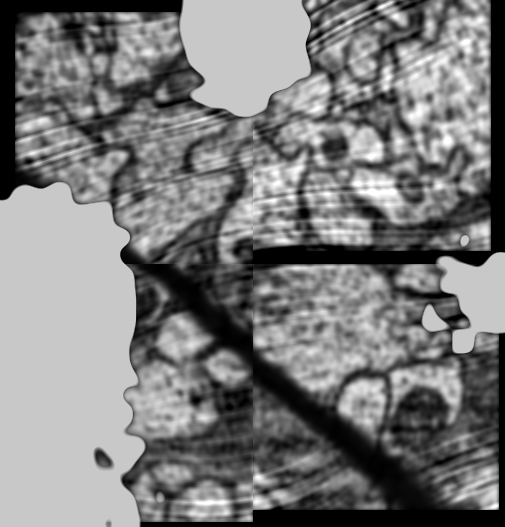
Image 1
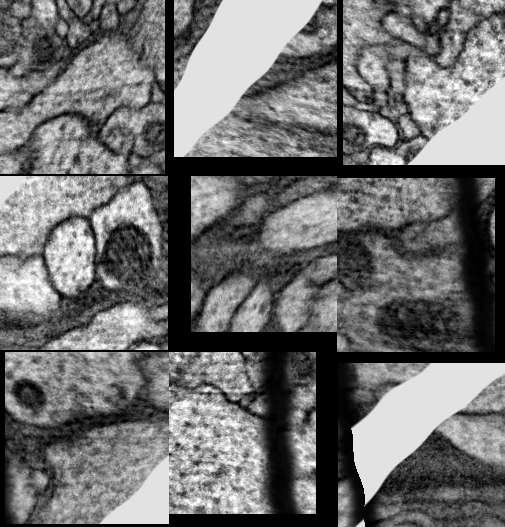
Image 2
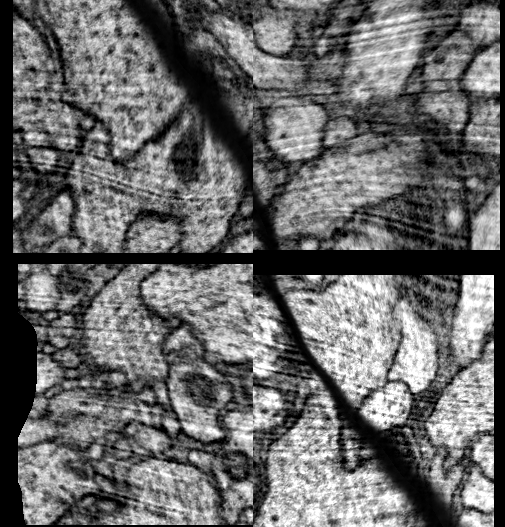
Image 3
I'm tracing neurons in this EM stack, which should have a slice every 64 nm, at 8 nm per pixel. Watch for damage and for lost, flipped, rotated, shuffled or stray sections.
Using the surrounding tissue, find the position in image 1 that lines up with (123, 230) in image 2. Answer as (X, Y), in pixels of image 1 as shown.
(423, 397)

